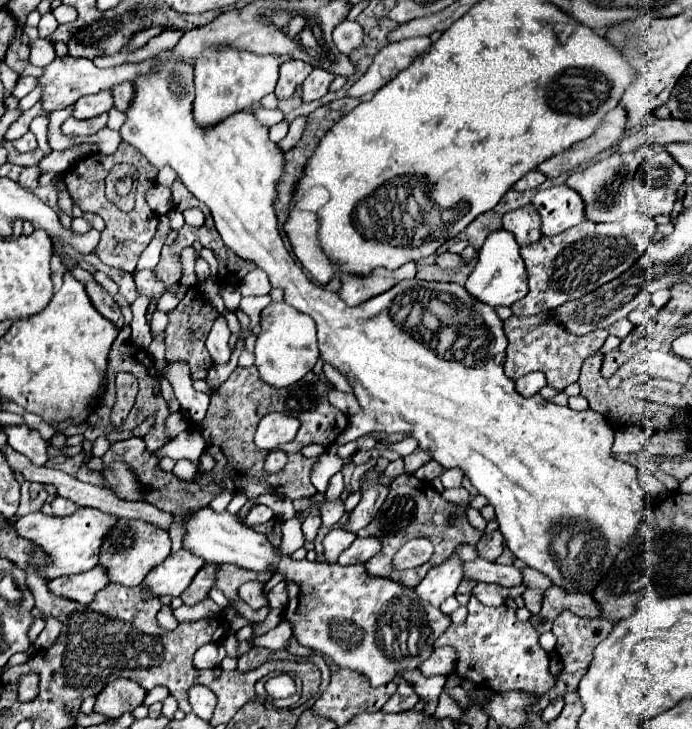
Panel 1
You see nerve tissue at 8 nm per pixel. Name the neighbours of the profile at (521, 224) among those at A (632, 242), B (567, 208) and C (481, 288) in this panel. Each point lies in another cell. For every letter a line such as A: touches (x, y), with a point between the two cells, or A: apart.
A: touches (531, 242)
B: touches (539, 217)
C: touches (512, 234)

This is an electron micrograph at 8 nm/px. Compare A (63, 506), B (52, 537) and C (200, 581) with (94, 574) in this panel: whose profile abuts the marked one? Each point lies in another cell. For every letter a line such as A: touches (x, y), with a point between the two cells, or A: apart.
A: apart
B: touches (75, 573)
C: apart

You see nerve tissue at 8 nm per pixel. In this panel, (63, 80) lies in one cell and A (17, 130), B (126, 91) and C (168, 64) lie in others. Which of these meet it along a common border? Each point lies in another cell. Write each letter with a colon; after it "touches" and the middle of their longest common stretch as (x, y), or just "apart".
A: touches (43, 107)
B: touches (121, 83)
C: touches (148, 72)

